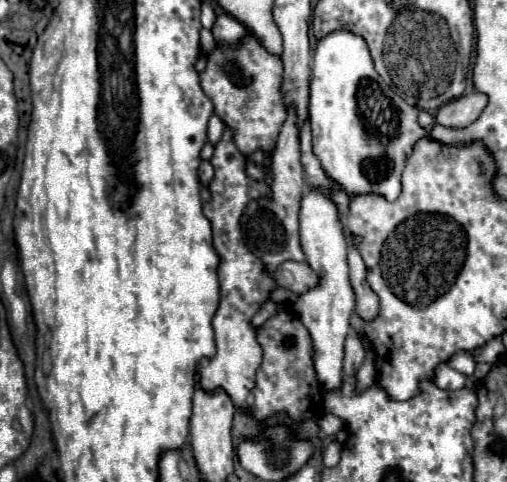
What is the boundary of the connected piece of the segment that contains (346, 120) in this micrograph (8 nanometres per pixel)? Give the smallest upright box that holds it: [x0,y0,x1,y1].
[309,31,429,201]

